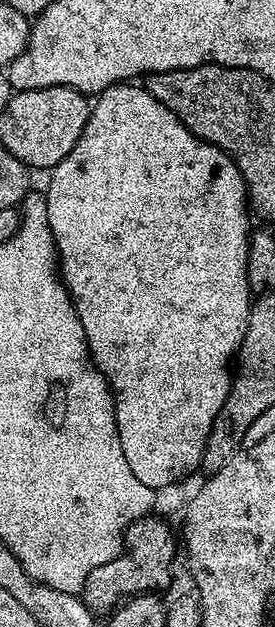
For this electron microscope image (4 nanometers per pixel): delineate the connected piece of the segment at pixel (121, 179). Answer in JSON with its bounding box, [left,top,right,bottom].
[45,83,253,491]

